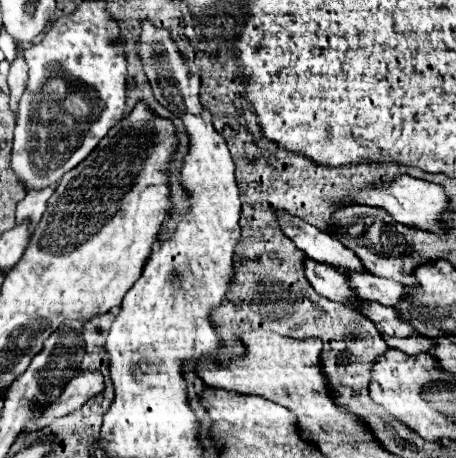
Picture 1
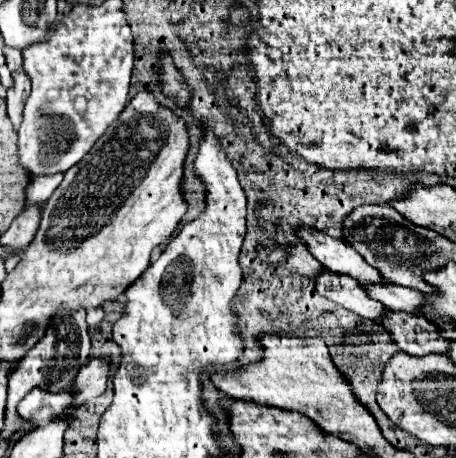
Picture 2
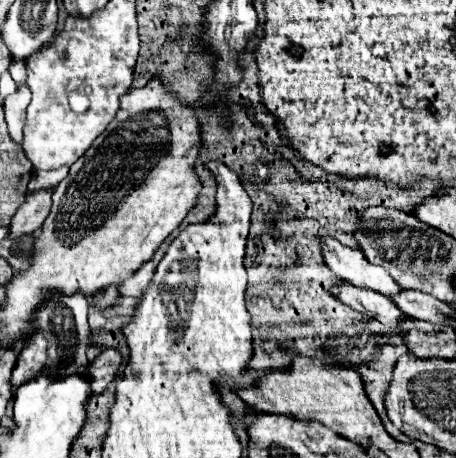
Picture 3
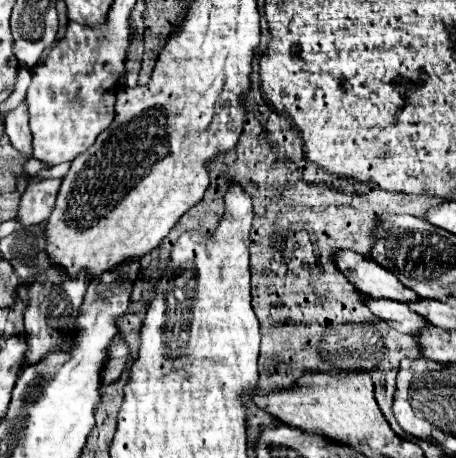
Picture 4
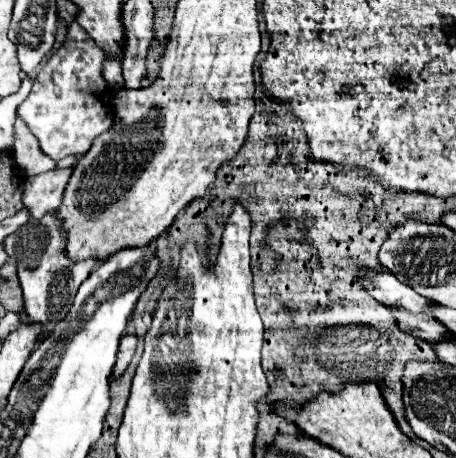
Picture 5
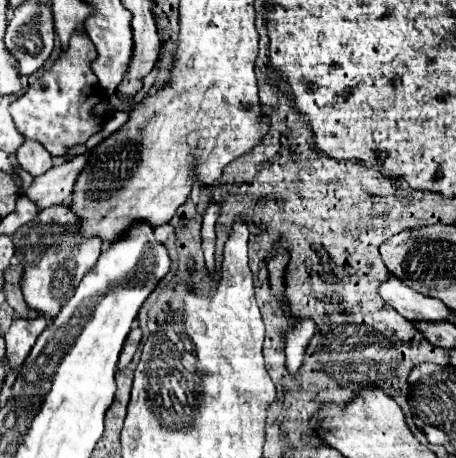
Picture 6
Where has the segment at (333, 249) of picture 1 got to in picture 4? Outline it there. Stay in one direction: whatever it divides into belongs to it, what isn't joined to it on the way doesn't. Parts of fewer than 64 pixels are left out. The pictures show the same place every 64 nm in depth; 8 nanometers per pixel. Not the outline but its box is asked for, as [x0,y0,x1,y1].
[336,252,420,304]

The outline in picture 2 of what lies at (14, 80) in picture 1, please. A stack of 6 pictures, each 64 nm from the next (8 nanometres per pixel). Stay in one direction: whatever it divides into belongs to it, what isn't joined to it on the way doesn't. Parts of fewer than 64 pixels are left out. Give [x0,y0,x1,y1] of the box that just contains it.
[6,70,30,130]

